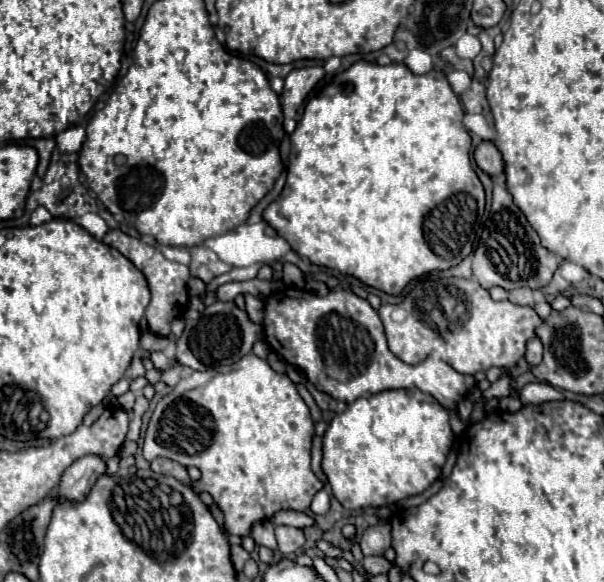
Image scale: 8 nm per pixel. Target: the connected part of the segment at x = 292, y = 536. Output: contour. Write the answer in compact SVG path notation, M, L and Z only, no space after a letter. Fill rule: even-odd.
M276 527L276 540L278 543L278 549L288 555L288 553L294 553L298 551L302 545L304 545L304 531L302 529L296 529L296 527Z

